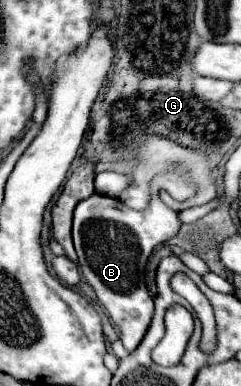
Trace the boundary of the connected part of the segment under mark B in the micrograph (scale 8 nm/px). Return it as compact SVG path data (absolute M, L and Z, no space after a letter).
M93 193L75 207L73 243L81 273L93 287L101 305L109 311L127 351L135 351L153 317L153 299L143 281L147 259L157 245L173 239L180 229L179 213L169 209L161 199L155 205L149 203L145 211L135 211L121 205L115 197Z

